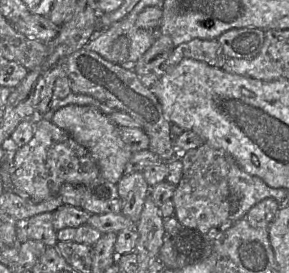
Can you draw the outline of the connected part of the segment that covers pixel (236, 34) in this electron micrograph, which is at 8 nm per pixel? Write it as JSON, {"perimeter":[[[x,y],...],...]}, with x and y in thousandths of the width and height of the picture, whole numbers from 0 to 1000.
{"perimeter":[[[896,103],[796,106],[747,147],[785,216],[872,216],[910,168],[913,114]]]}

